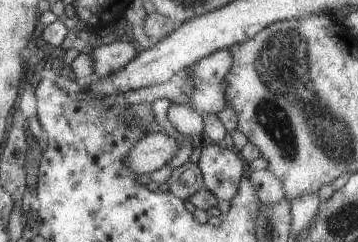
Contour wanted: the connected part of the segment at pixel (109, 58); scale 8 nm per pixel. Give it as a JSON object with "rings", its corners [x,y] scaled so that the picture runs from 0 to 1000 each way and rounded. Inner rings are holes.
{"rings":[[[338,157],[302,186],[260,198],[249,223],[263,269],[251,326],[277,331],[293,302],[310,306],[346,281],[383,223],[369,174],[355,178]]]}

